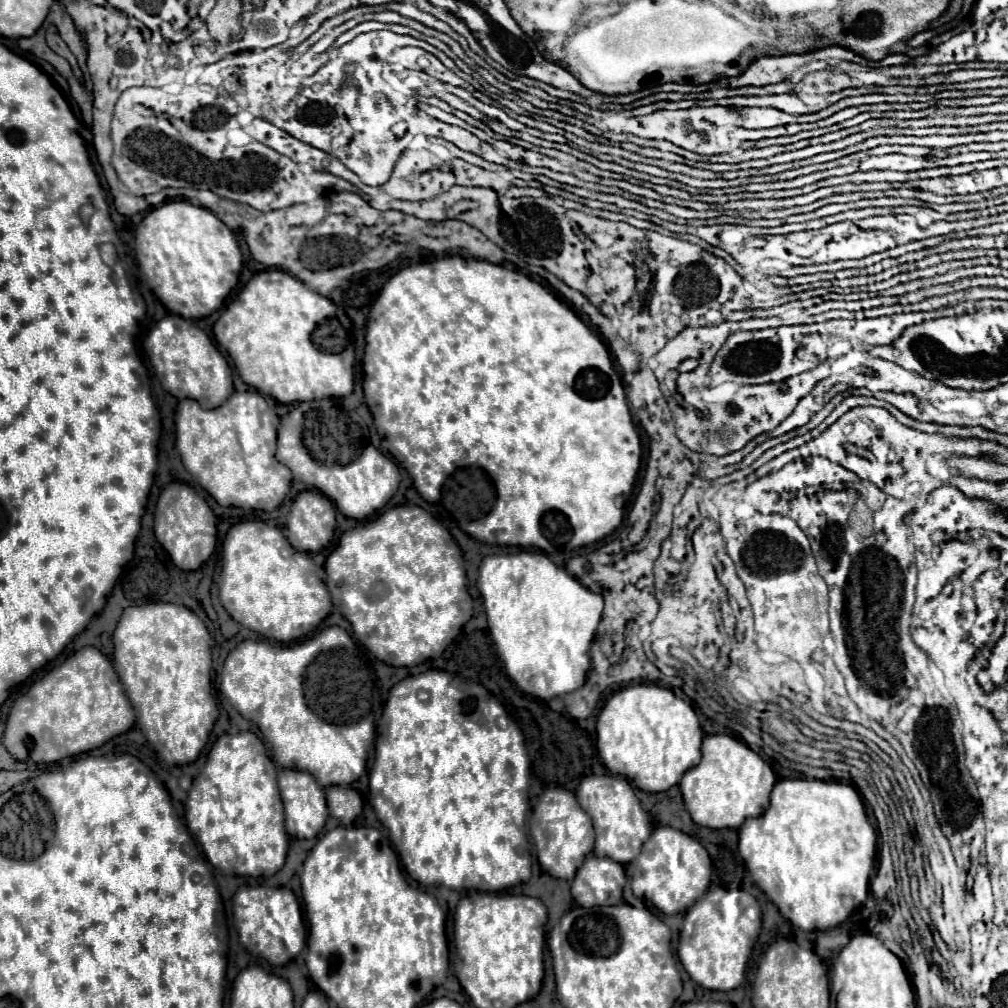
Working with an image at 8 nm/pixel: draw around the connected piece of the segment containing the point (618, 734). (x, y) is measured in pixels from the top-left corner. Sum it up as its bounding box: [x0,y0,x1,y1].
[596,685,704,793]

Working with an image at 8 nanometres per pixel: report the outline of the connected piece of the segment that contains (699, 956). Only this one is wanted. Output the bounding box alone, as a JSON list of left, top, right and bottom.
[678,887,760,991]

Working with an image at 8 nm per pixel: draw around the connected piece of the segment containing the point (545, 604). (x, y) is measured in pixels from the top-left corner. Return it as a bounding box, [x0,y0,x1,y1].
[478,551,604,701]

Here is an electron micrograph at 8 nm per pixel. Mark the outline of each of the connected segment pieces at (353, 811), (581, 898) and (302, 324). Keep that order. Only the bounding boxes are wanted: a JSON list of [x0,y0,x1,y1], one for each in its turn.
[[326,787,362,825],[572,855,626,907],[214,268,354,403]]

